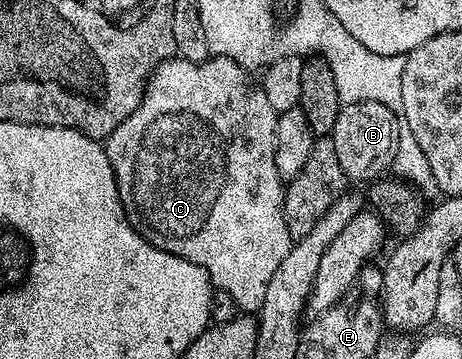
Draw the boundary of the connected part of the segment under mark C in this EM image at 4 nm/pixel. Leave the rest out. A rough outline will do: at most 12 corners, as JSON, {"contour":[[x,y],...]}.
{"contour":[[165,60],[104,147],[130,225],[242,314],[292,247],[276,122]]}

